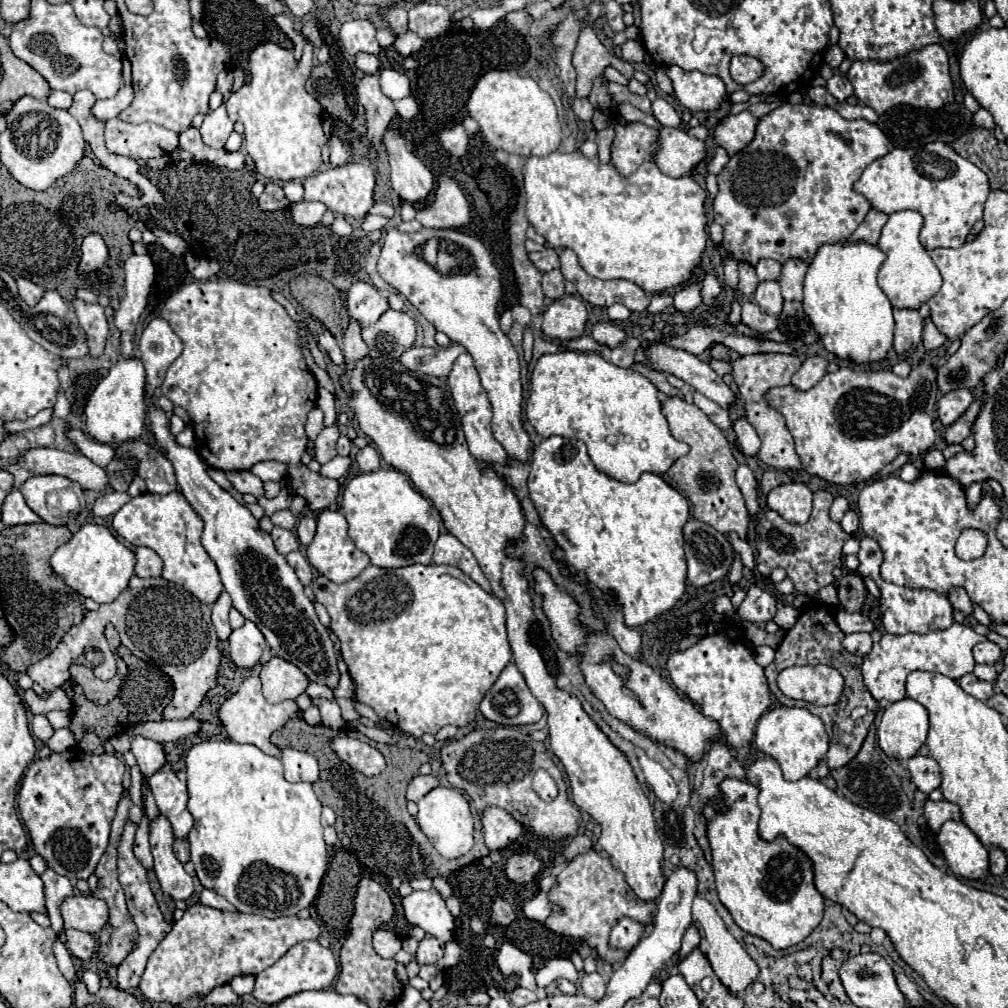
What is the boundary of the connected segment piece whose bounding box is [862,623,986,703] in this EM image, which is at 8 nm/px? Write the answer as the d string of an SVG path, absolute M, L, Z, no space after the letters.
M954 623L948 629L932 631L926 635L918 633L906 633L906 635L890 635L884 633L880 643L874 643L872 651L864 655L862 663L862 677L864 685L872 693L876 701L900 701L906 697L904 683L908 673L920 669L920 671L936 671L942 675L948 675L952 679L960 679L966 673L972 673L972 645L986 641L984 635L978 635L974 629L970 629L964 623Z

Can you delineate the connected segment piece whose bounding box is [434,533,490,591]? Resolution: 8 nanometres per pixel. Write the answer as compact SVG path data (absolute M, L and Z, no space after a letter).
M442 533L434 545L434 563L438 565L454 565L460 567L466 575L470 575L484 591L490 591L490 583L482 573L472 551L462 545L452 533Z

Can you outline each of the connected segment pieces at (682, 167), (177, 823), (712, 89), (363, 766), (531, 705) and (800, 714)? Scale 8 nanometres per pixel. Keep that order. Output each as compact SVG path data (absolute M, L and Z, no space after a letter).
M660 129L660 149L656 151L656 165L670 177L688 177L706 157L706 143L690 137L682 129Z
M156 771L150 777L150 789L160 813L170 821L172 833L176 837L186 837L194 825L192 815L186 809L186 783L178 781L176 773L172 771Z
M678 65L664 67L672 81L676 99L690 111L712 111L726 99L726 89L720 77L710 77L700 71L684 71Z
M340 737L340 739L332 741L332 747L342 761L346 761L352 769L360 771L366 777L380 775L386 767L386 761L384 761L382 753L376 747L372 747L368 743L362 743L358 739Z
M510 661L500 673L498 681L484 695L480 711L486 719L500 725L536 723L544 715L544 707L530 693L522 673Z
M776 707L764 713L758 721L754 743L764 755L778 761L788 781L798 781L806 777L828 751L828 735L822 719L812 715L804 707Z

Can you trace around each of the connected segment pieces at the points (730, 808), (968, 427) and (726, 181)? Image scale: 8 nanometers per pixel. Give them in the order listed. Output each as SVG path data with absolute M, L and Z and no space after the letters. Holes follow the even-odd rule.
M726 777L718 785L718 795L712 797L704 807L704 817L708 819L706 825L706 837L712 849L712 869L716 875L716 891L722 901L722 905L732 913L738 927L742 927L746 933L758 935L766 939L774 949L786 949L792 945L798 945L804 941L816 925L822 921L824 915L824 897L814 885L814 871L812 861L808 855L790 845L786 837L776 837L774 841L764 841L758 835L758 819L760 819L760 807L758 807L758 793L760 789L752 785L750 781L740 781L734 777ZM716 805L724 805L724 811L718 811Z
M982 399L974 401L974 403L966 409L966 413L964 413L956 423L952 423L952 425L946 429L946 441L948 441L948 443L962 443L966 437L970 437L970 435L972 435L972 425L974 425L980 409L982 409Z
M786 103L778 109L774 109L770 115L762 117L760 123L758 123L758 129L756 129L756 137L752 143L748 143L740 153L736 153L734 157L730 157L728 165L718 173L718 195L714 199L714 221L720 223L724 227L724 239L720 243L720 247L728 253L730 259L734 261L746 261L750 265L756 265L760 259L760 263L756 265L756 273L758 273L758 279L760 281L778 281L780 279L780 273L782 273L782 265L780 263L786 263L788 259L802 259L804 263L812 263L812 257L816 255L816 249L820 245L826 245L826 243L840 243L840 241L846 241L854 231L856 227L864 221L866 213L870 211L870 203L858 195L852 185L854 181L860 179L862 171L876 159L884 157L890 149L892 149L892 143L886 139L886 135L870 121L864 121L864 119L854 119L854 121L848 121L844 117L840 117L834 109L830 107L818 107L818 105L812 105L812 103L798 103L798 105L792 105L792 103Z

